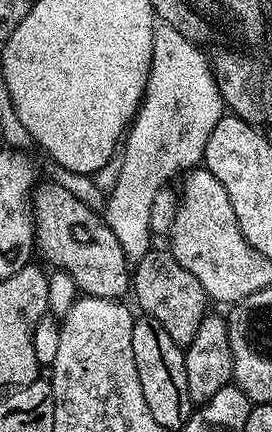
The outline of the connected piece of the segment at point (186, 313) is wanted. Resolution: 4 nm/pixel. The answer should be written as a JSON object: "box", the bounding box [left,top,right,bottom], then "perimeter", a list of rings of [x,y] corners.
{"box":[131,248,207,348],"perimeter":[[[151,248],[135,262],[131,270],[131,294],[137,297],[148,317],[163,324],[167,336],[171,336],[177,346],[184,348],[195,340],[195,332],[199,332],[199,324],[207,313],[207,295],[203,284],[199,284],[199,280],[195,280],[195,276],[191,276],[168,249]]]}

